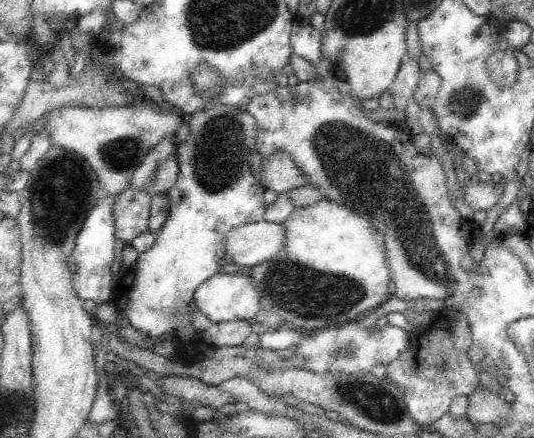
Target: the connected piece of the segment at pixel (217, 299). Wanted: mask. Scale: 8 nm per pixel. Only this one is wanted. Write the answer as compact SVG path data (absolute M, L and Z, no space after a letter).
M217 272L203 281L194 293L197 308L212 323L233 321L234 319L253 319L261 309L261 291L251 277L229 275Z

